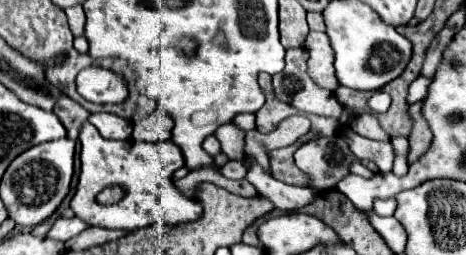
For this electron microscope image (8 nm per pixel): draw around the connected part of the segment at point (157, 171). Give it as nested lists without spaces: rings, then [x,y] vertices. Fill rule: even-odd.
[[[85,122],[81,128],[81,174],[77,182],[75,196],[71,198],[71,208],[75,216],[89,222],[91,226],[117,228],[117,230],[139,230],[151,224],[187,224],[195,222],[203,214],[203,204],[199,200],[189,200],[173,184],[173,172],[185,166],[181,150],[169,142],[137,142],[137,140],[107,140],[99,130]],[[109,184],[121,184],[127,190],[125,200],[113,206],[101,206],[95,202],[97,192]]]

